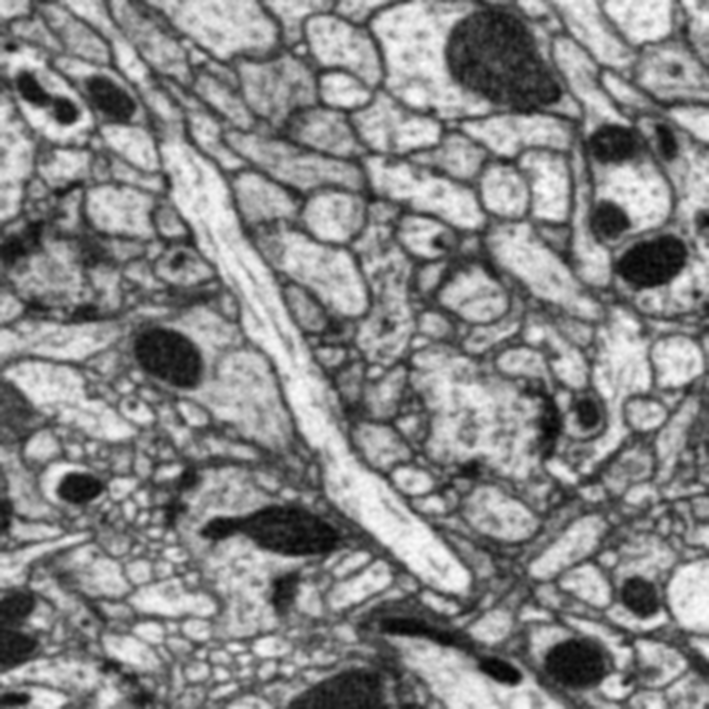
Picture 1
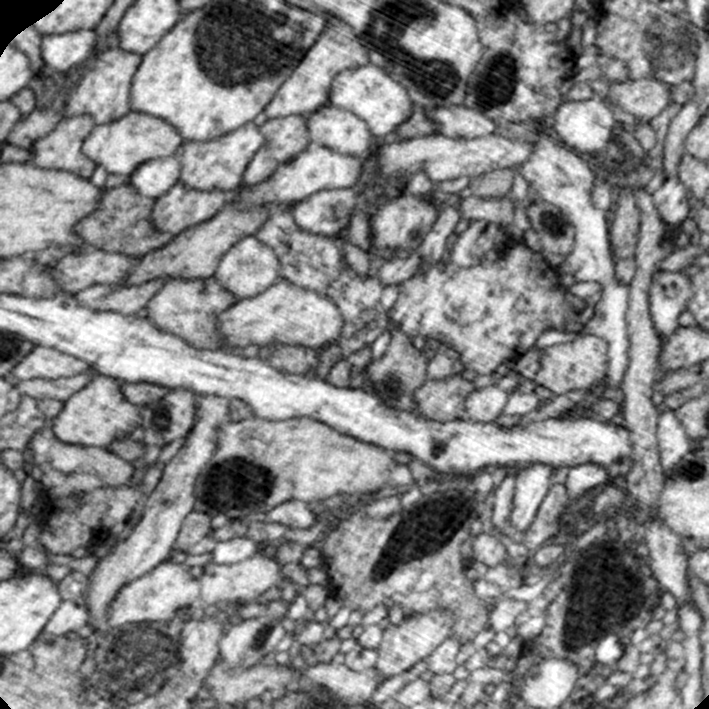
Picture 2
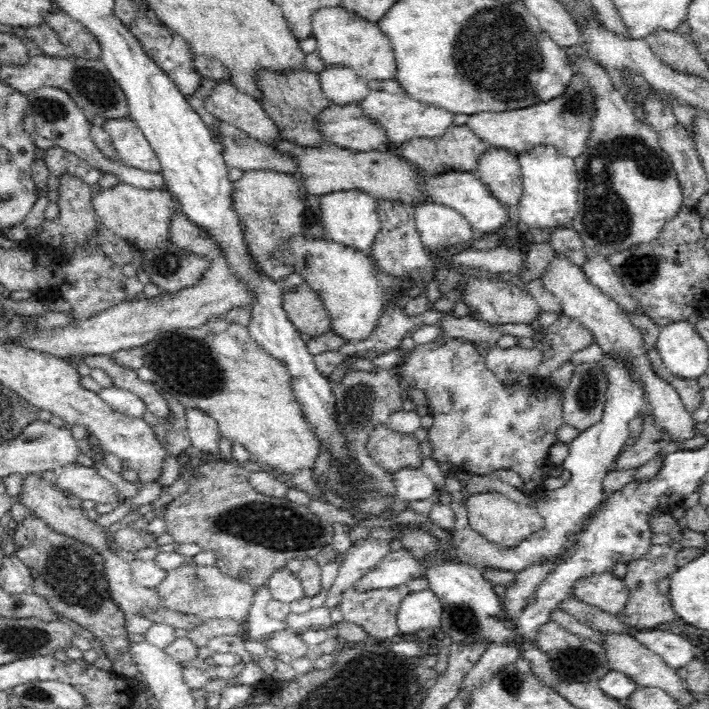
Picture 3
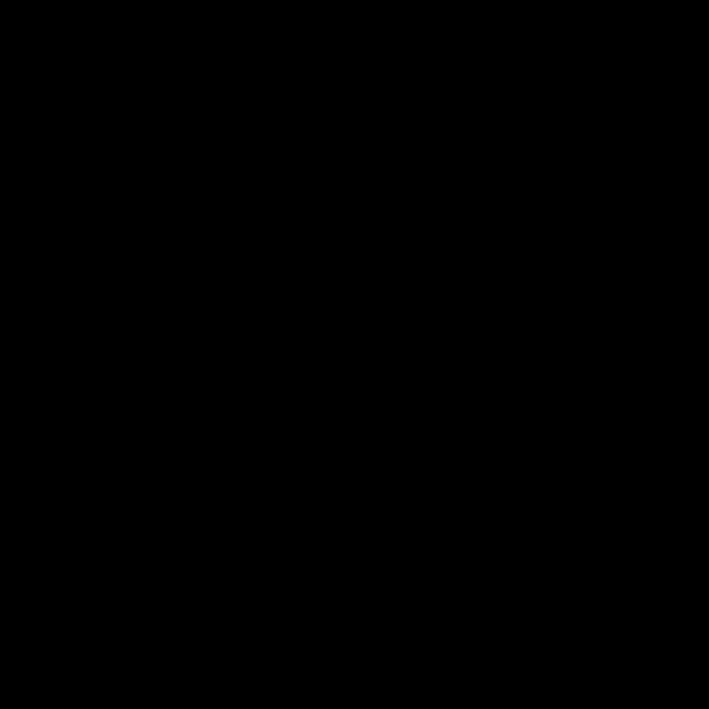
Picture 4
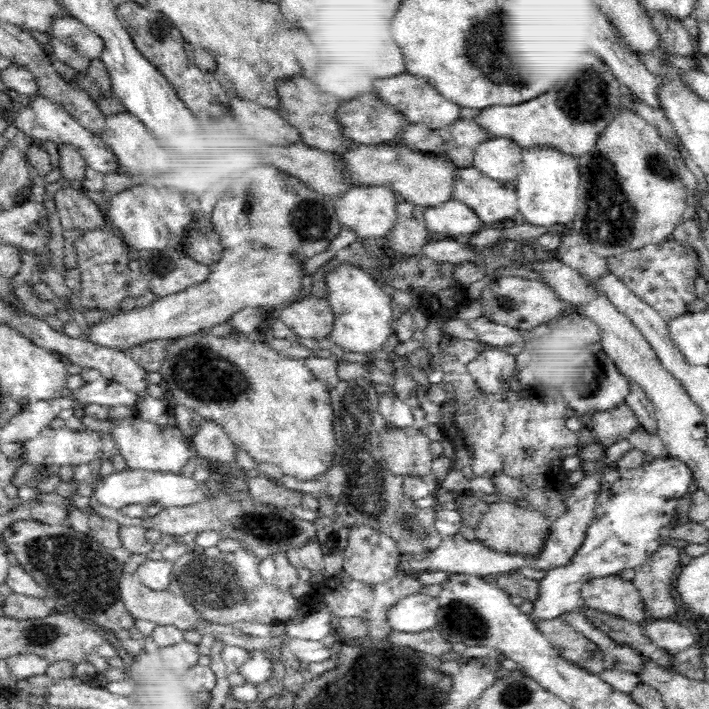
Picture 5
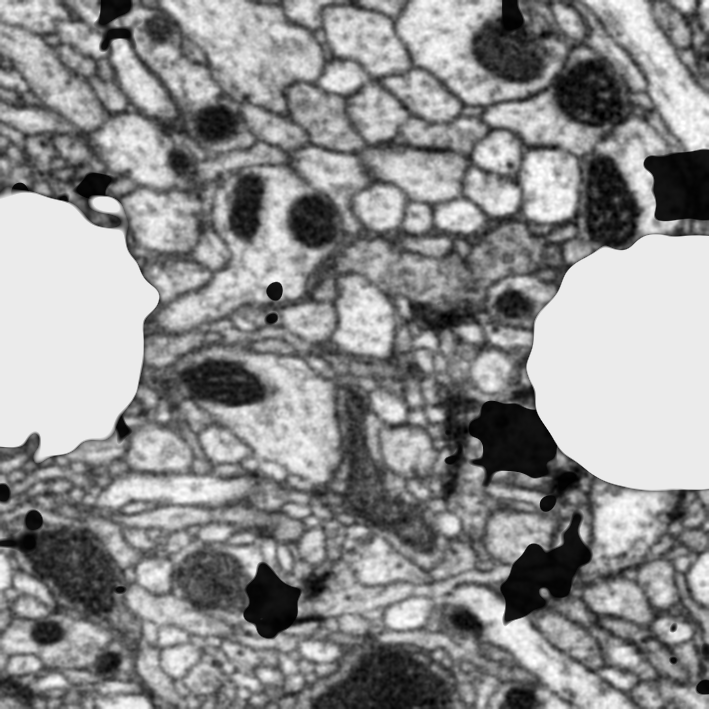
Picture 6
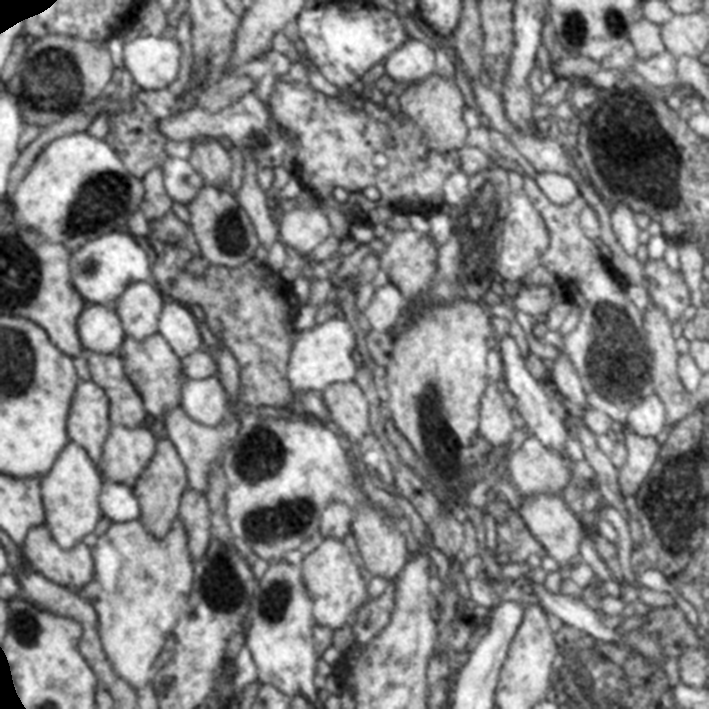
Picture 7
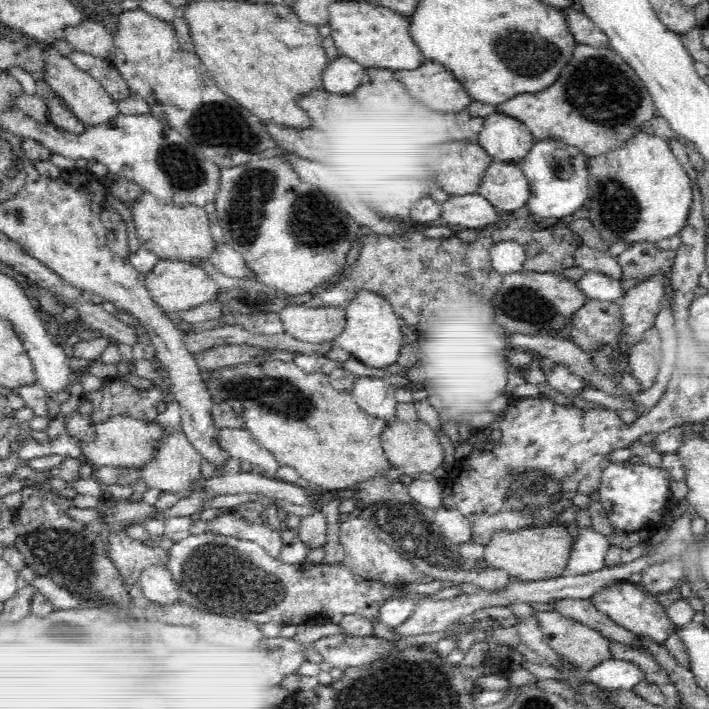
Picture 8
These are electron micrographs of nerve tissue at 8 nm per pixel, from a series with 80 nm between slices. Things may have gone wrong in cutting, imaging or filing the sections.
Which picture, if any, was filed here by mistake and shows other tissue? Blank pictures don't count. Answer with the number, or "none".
none

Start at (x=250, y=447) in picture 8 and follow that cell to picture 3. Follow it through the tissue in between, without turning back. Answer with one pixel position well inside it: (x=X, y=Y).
(x=204, y=433)

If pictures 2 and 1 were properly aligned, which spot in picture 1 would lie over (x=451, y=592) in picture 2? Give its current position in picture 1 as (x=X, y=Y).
(x=253, y=590)

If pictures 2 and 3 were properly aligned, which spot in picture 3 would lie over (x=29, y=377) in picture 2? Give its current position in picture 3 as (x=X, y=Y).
(x=110, y=139)

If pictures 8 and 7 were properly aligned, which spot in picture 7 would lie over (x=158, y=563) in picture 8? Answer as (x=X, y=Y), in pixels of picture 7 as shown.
(x=633, y=424)

